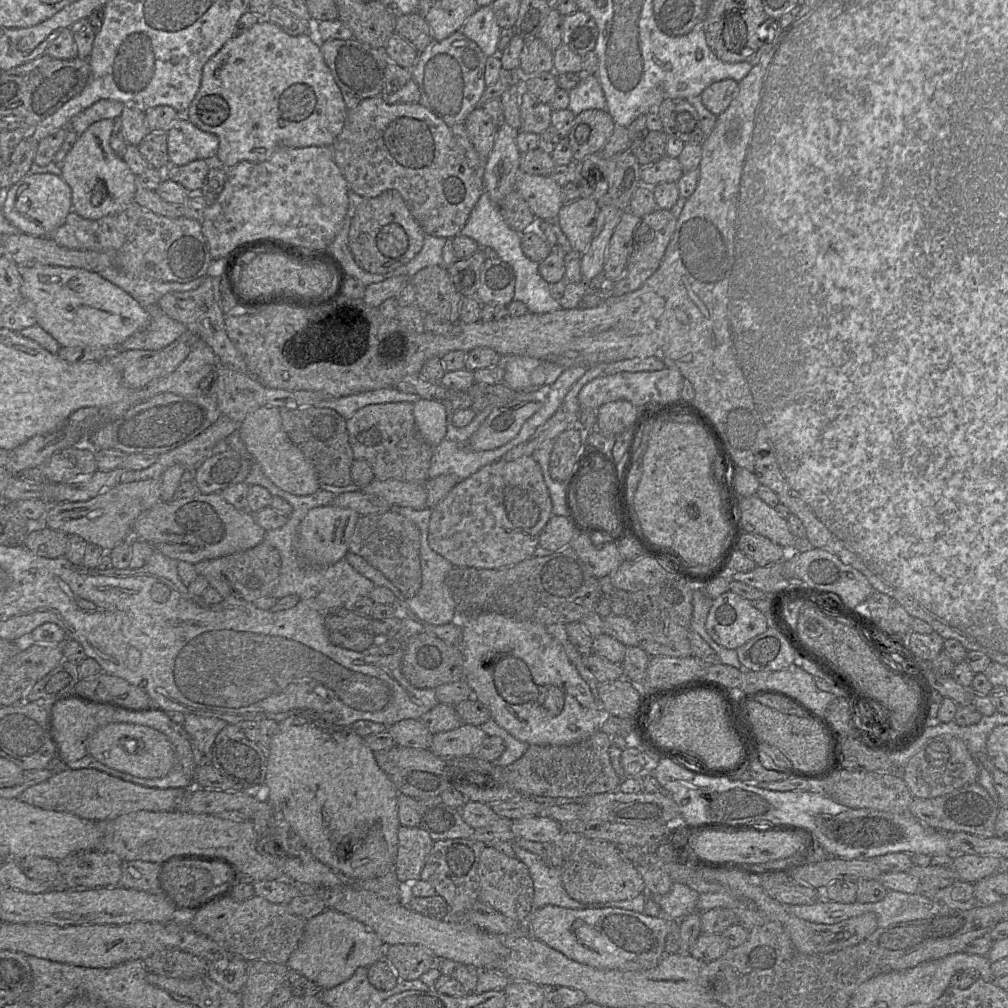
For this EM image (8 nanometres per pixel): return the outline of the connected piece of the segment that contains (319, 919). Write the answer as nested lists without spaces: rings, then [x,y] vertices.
[[[326,909],[306,922],[298,946],[285,965],[323,990],[333,988],[352,977],[359,967],[370,967],[384,959],[383,941],[371,929],[350,916]]]

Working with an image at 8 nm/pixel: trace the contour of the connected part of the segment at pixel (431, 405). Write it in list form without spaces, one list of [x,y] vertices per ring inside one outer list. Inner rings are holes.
[[[419,399],[413,404],[419,434],[429,446],[437,447],[447,432],[447,412],[444,403],[438,400]]]

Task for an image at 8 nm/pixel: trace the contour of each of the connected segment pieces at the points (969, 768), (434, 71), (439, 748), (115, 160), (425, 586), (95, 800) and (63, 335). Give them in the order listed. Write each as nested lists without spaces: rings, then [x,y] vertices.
[[[938,735],[929,739],[903,767],[902,779],[914,798],[935,798],[964,785],[976,783],[978,766],[965,743],[952,735]]]
[[[461,30],[441,41],[433,42],[419,54],[411,69],[412,80],[416,82],[420,92],[419,103],[449,127],[464,124],[467,116],[480,106],[480,99],[486,88],[487,58],[481,48]]]
[[[462,724],[456,729],[434,734],[429,749],[439,757],[473,755],[486,737],[480,727]]]
[[[113,119],[91,124],[71,147],[61,163],[61,178],[71,188],[72,211],[89,220],[119,213],[126,209],[137,191],[137,176],[110,146]]]
[[[392,506],[391,510],[414,522],[420,530],[420,566],[422,572],[422,584],[419,592],[413,598],[405,601],[405,606],[416,615],[418,619],[431,626],[442,626],[449,623],[459,623],[456,620],[456,609],[454,601],[450,595],[449,589],[446,586],[446,576],[454,568],[454,566],[443,558],[441,555],[434,552],[428,542],[428,532],[430,518],[432,514],[430,508],[418,511],[409,507]]]
[[[67,768],[46,781],[26,788],[17,798],[27,804],[46,810],[72,813],[80,818],[110,820],[136,811],[176,811],[184,788],[149,788],[89,768]]]
[[[32,264],[20,267],[22,298],[35,306],[40,327],[62,347],[90,346],[112,349],[127,338],[143,330],[149,323],[147,311],[127,292],[102,278],[99,273],[82,268]]]

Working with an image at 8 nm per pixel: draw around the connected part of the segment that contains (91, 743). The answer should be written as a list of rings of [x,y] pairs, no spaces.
[[[111,723],[100,727],[87,740],[87,752],[110,768],[147,779],[164,777],[175,763],[173,746],[165,734],[132,723]]]

